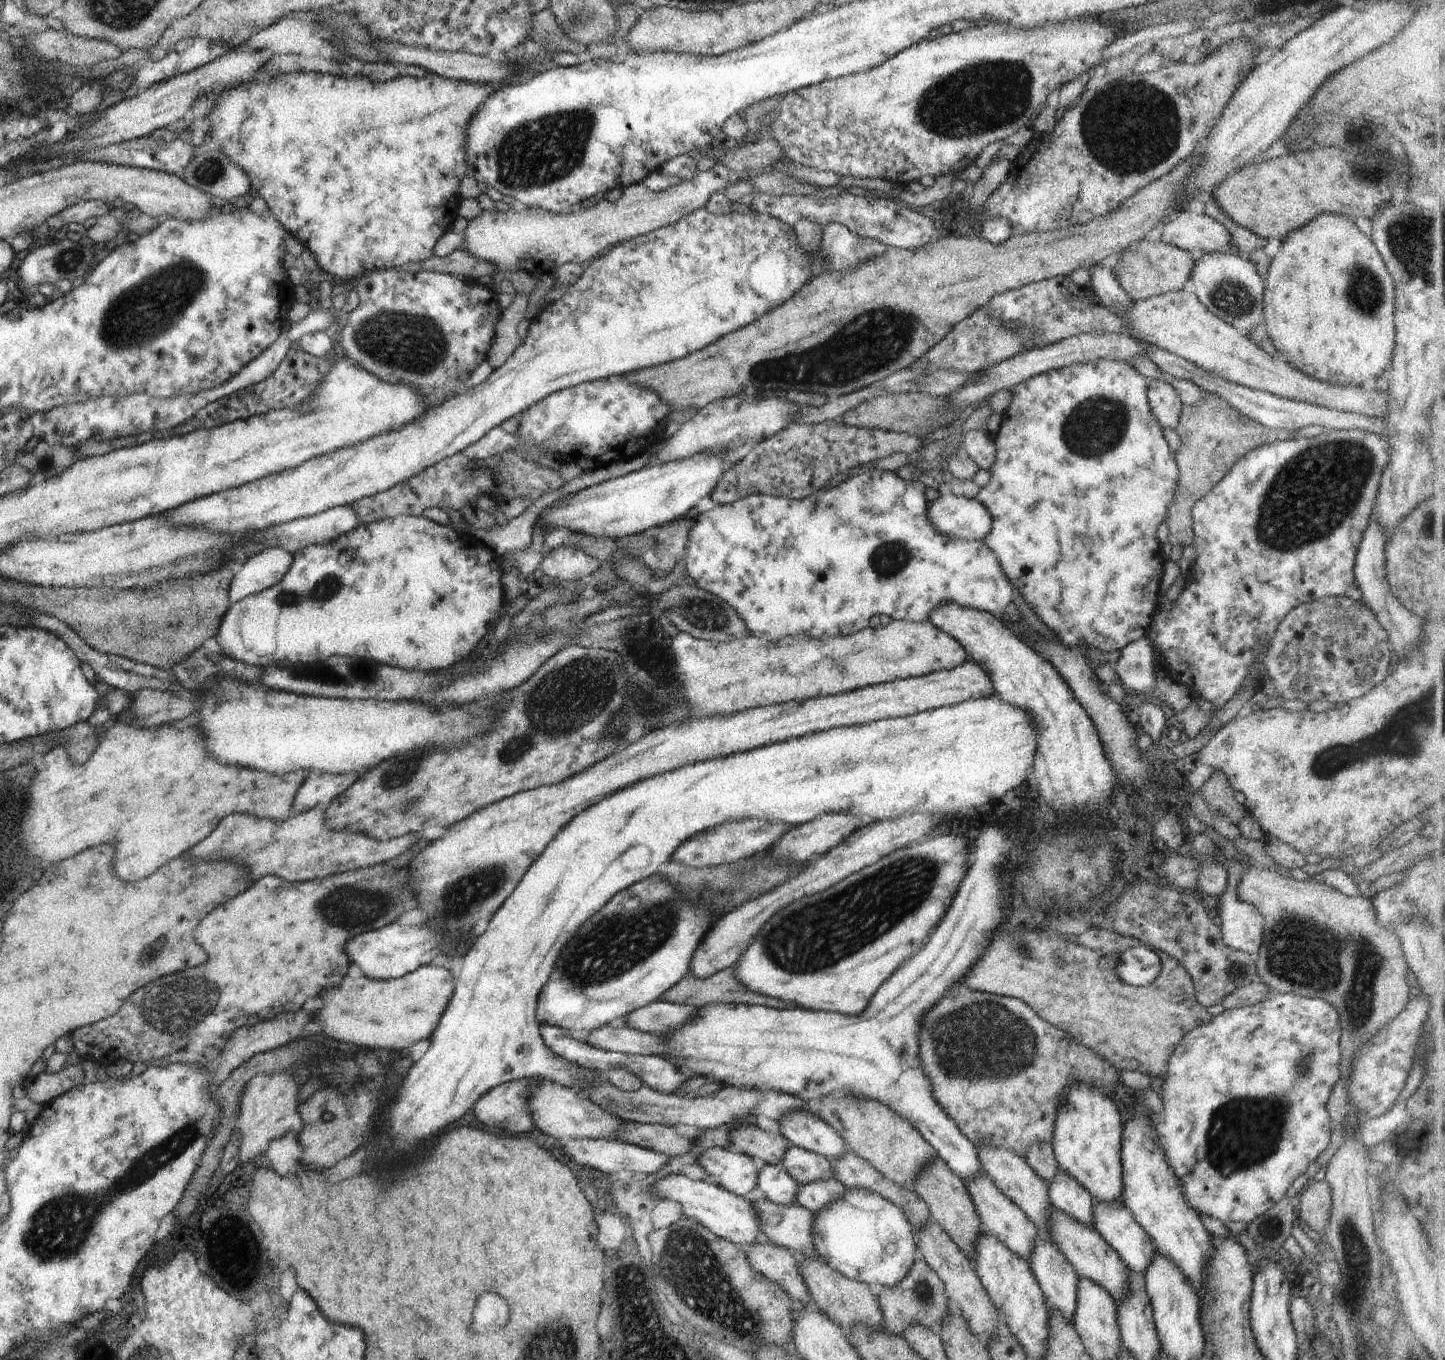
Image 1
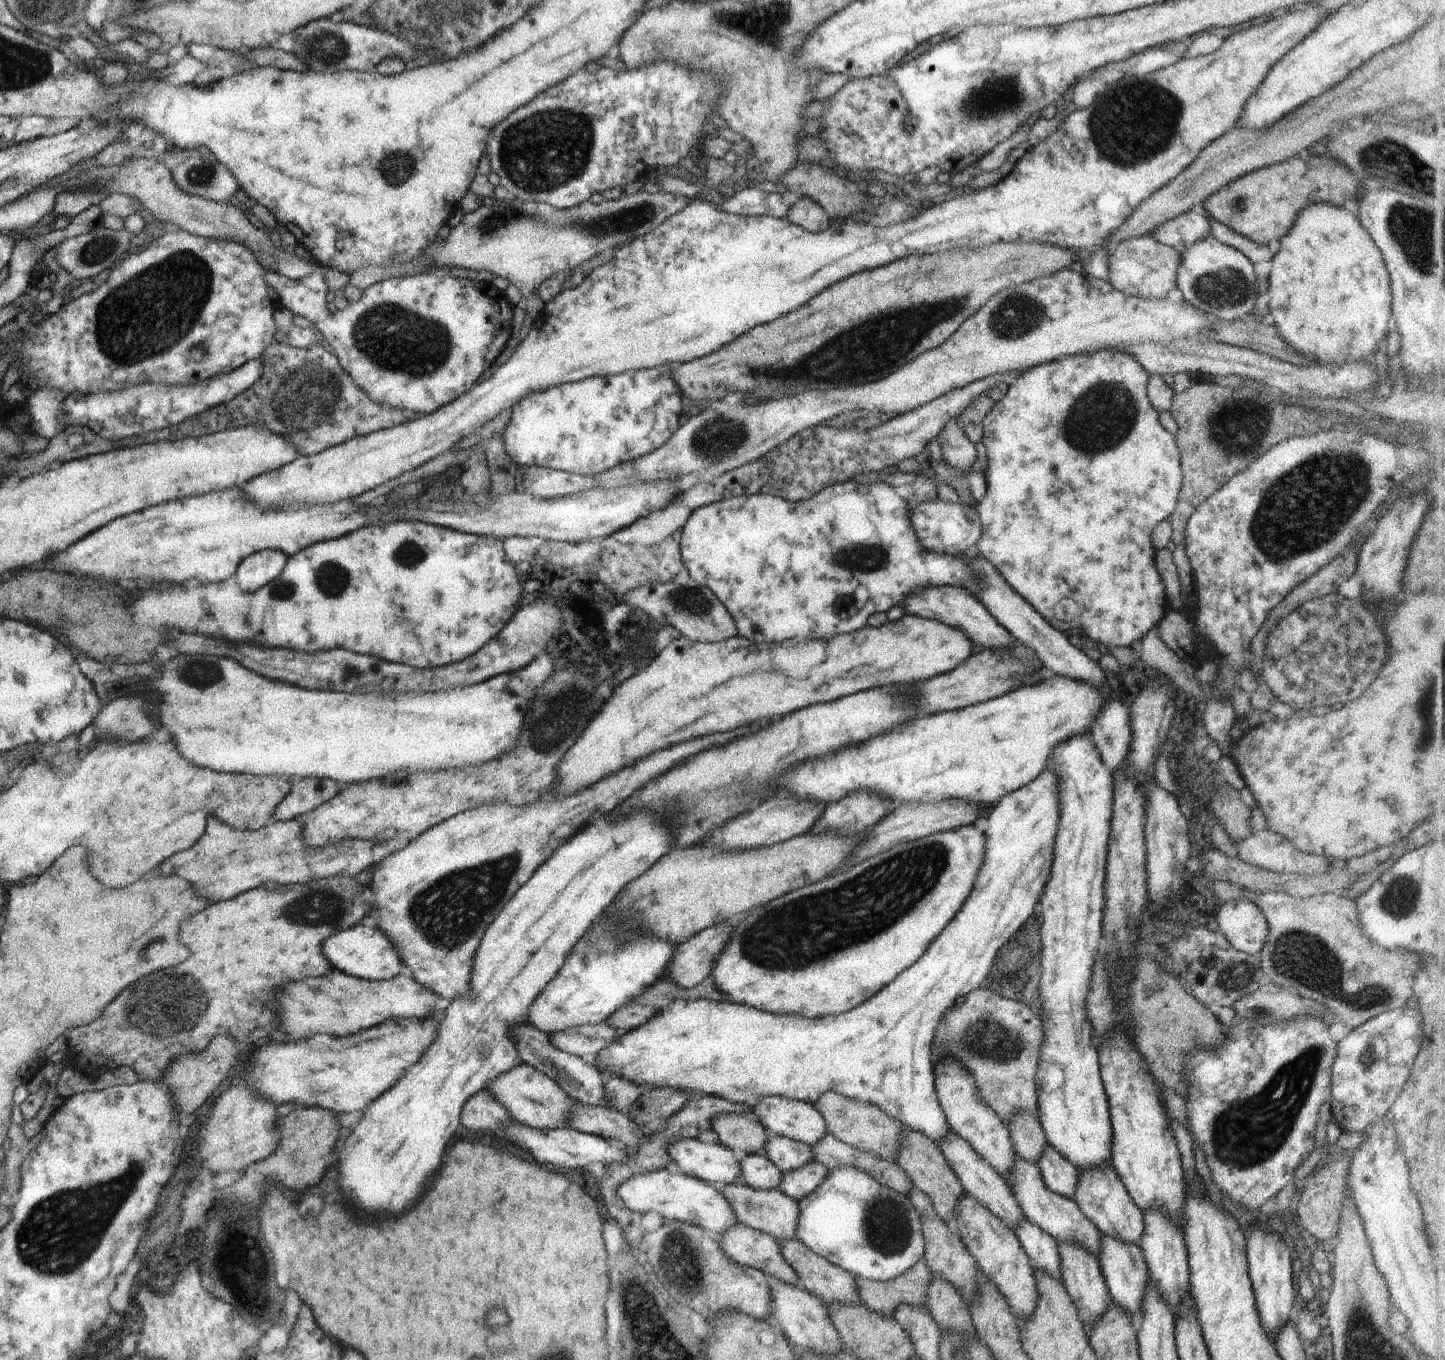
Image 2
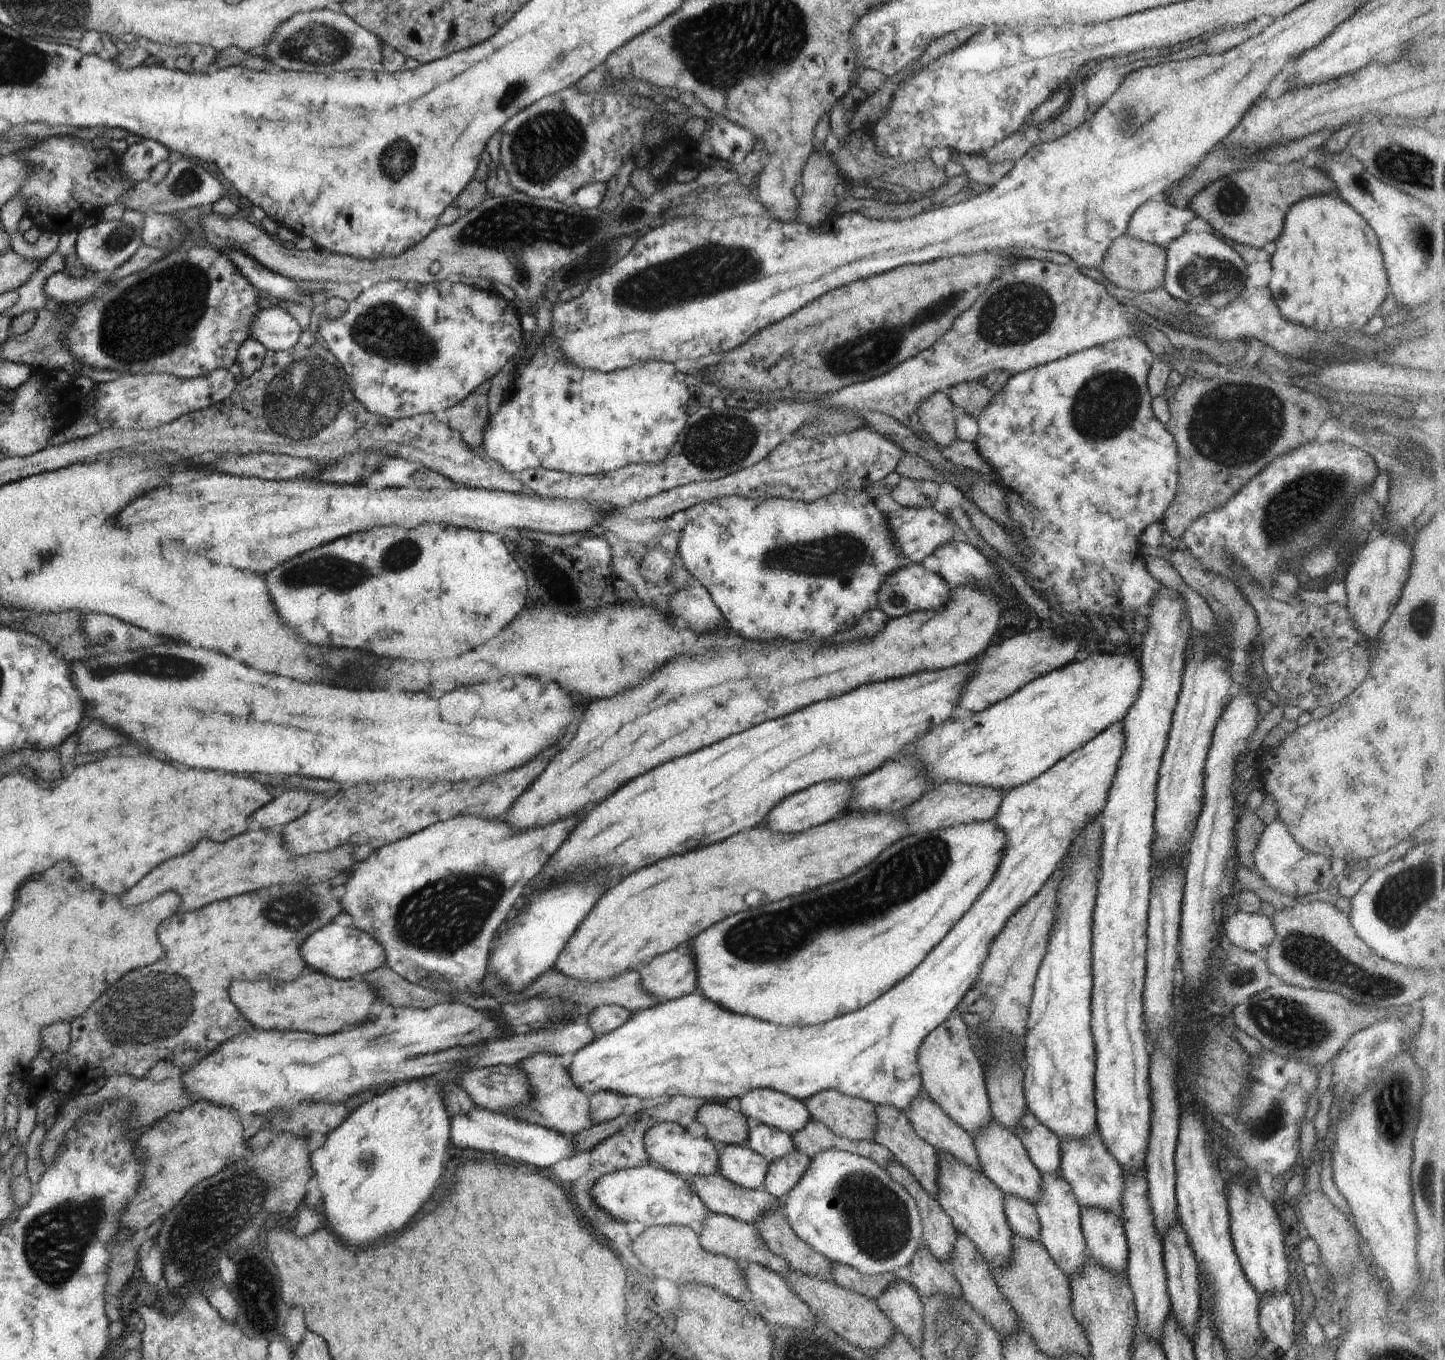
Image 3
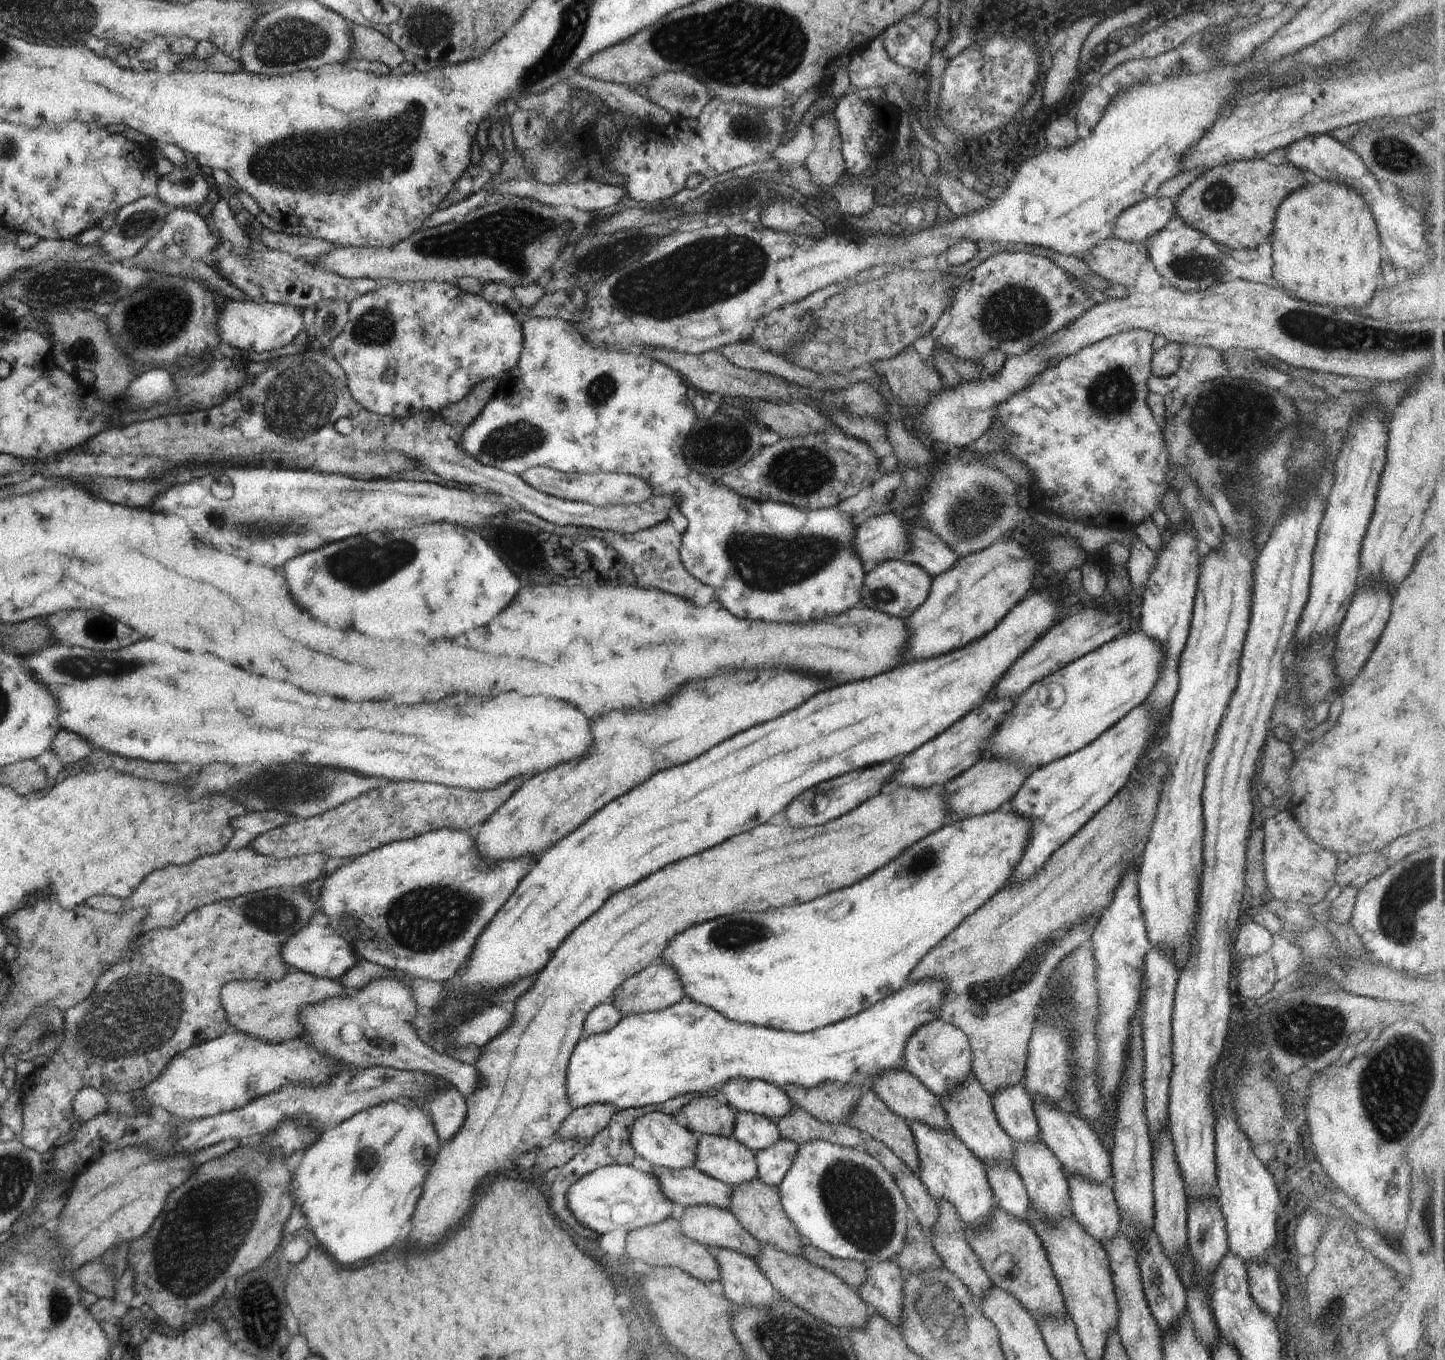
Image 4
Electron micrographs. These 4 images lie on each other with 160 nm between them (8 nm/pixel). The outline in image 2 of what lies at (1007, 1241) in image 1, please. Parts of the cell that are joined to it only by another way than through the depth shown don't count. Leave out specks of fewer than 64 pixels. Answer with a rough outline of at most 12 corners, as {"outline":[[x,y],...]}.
{"outline":[[952,1131],[936,1144],[964,1192],[1010,1230],[1024,1219],[1004,1176]]}

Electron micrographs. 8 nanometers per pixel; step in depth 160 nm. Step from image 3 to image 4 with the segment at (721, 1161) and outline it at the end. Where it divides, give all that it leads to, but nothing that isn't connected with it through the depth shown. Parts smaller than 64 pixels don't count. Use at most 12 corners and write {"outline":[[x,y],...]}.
{"outline":[[697,1134],[693,1166],[739,1185],[757,1178],[755,1152]]}

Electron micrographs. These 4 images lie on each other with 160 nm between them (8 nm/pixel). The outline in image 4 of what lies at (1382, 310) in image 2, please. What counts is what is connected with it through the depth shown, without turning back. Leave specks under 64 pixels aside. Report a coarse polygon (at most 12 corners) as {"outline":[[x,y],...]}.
{"outline":[[1321,179],[1276,211],[1273,283],[1357,312],[1379,288],[1368,203]]}

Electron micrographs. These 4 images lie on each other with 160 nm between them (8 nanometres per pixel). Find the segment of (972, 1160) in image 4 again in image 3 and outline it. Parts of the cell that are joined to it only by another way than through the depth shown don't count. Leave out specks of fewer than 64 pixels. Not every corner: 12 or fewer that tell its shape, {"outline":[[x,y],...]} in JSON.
{"outline":[[936,1149],[935,1199],[988,1264],[1011,1265],[1003,1192]]}

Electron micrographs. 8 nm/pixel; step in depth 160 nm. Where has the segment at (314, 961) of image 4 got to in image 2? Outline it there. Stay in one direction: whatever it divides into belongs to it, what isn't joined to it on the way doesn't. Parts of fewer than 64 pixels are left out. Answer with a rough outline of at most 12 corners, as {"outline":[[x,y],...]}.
{"outline":[[354,925],[324,939],[334,969],[381,981],[406,972],[391,940]]}

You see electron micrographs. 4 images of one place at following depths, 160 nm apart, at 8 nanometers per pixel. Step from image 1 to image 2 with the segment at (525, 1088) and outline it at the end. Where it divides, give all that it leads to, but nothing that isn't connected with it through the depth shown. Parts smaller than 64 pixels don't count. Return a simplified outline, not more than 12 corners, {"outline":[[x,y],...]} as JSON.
{"outline":[[488,1091],[461,1106],[468,1130],[507,1129],[511,1114]]}

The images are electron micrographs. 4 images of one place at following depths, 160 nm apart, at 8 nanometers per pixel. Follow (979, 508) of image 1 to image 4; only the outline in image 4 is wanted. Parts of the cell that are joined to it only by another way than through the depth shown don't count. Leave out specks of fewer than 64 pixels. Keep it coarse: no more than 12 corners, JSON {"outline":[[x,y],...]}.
{"outline":[[893,512],[852,529],[863,563],[902,561],[908,525]]}

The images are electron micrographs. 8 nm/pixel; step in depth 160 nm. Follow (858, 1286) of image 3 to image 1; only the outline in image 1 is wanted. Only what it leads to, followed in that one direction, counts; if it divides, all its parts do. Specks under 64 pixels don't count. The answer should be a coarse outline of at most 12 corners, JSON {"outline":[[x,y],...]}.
{"outline":[[916,1259],[877,1301],[883,1325],[914,1321],[937,1331],[950,1306],[940,1277]]}

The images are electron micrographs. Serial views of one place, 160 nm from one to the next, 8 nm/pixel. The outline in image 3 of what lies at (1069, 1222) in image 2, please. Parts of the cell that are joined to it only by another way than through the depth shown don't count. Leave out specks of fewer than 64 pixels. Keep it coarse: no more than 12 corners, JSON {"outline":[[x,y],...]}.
{"outline":[[995,1119],[973,1142],[1004,1195],[1035,1206],[1043,1182],[1023,1142]]}

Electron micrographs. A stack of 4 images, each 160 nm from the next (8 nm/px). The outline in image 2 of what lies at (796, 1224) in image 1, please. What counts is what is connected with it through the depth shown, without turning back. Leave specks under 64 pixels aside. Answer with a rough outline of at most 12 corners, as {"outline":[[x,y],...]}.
{"outline":[[719,1187],[738,1222],[794,1239],[797,1200],[778,1189]]}

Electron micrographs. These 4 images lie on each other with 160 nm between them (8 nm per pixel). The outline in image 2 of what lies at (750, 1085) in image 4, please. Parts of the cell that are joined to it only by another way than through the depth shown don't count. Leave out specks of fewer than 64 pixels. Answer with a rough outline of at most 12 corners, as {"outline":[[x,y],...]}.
{"outline":[[768,1095],[751,1110],[770,1134],[815,1145],[828,1134],[820,1111]]}

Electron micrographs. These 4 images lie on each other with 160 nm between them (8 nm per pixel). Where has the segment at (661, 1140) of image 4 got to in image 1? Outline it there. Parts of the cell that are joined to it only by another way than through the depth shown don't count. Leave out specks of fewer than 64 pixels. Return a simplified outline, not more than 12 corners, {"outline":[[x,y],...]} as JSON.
{"outline":[[712,1147],[697,1158],[706,1176],[732,1194],[757,1187],[752,1157]]}

